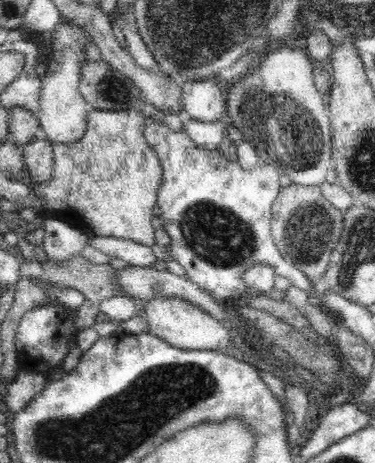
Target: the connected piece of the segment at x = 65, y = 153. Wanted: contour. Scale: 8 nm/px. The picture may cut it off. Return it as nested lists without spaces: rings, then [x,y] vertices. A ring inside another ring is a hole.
[[[136,106],[122,111],[89,108],[83,139],[70,145],[54,145],[52,180],[46,184],[32,185],[36,196],[45,201],[45,207],[41,208],[42,214],[50,212],[52,217],[62,219],[93,235],[128,239],[140,245],[156,244],[152,221],[156,217],[157,195],[162,185],[162,165],[144,138],[145,117]]]

